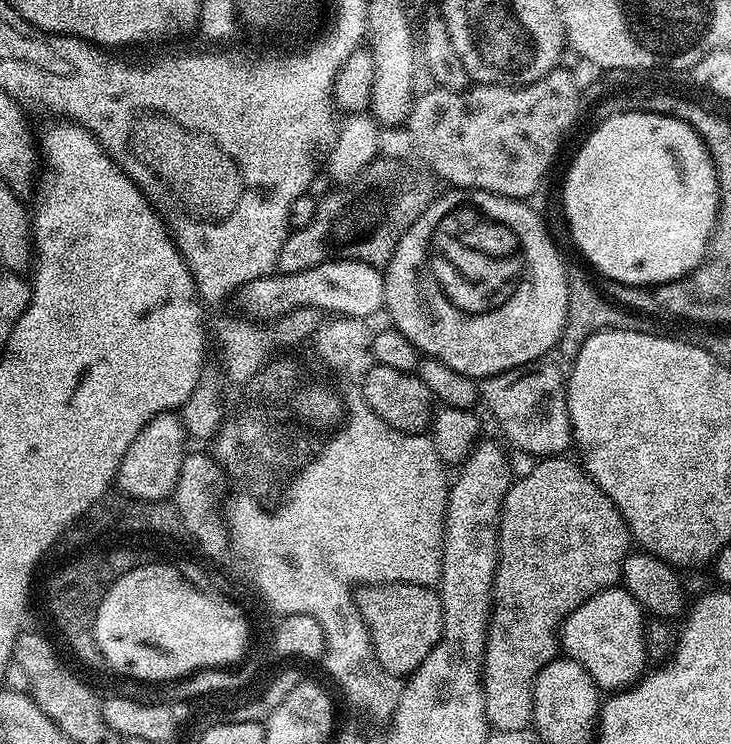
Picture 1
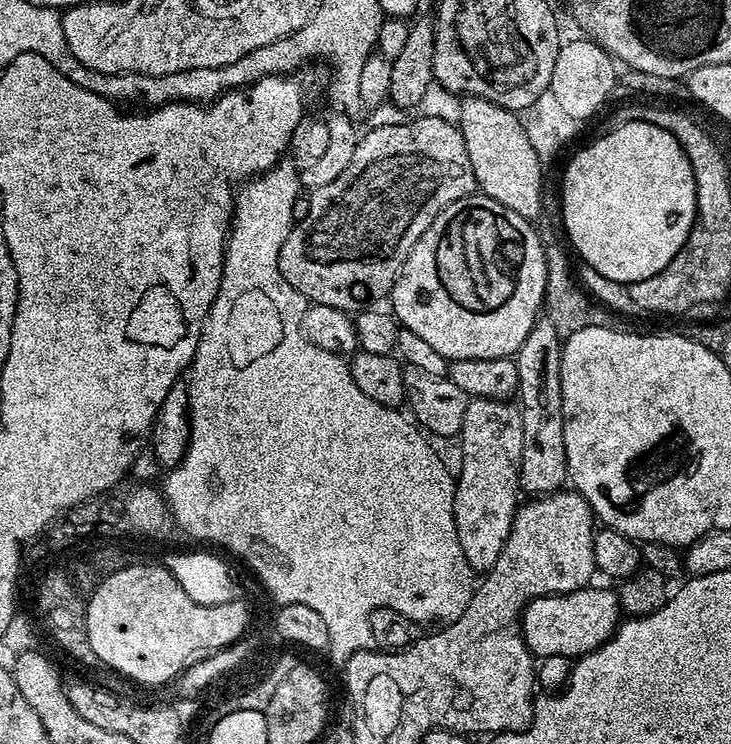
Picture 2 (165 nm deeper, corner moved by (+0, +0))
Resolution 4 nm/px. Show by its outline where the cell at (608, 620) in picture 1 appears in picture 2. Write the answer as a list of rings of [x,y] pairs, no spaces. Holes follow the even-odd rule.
[[[589,586],[561,596],[539,596],[524,608],[522,631],[533,657],[567,656],[579,658],[601,648],[615,634],[622,620],[620,597],[608,588]]]

